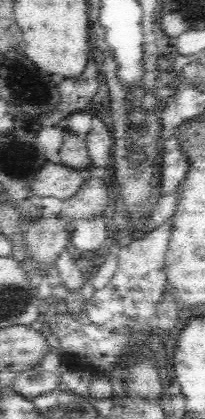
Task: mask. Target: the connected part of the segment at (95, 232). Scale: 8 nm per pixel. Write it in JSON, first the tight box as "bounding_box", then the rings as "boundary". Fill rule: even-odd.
{"bounding_box":[69,216,108,253],"boundary":[[[102,216],[80,220],[76,224],[76,229],[70,234],[69,243],[80,253],[94,252],[102,243],[108,242],[107,230],[106,221]]]}

